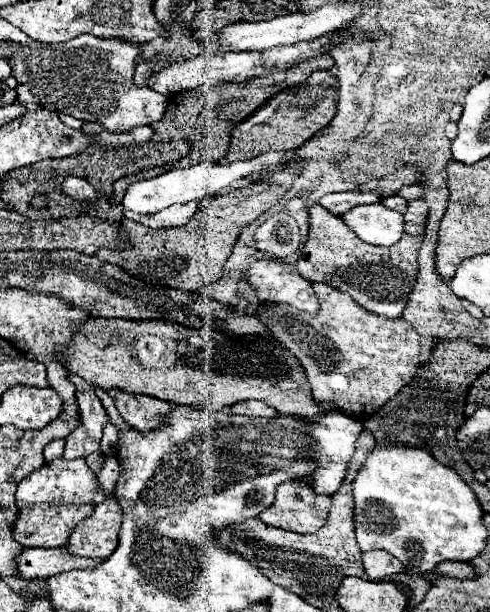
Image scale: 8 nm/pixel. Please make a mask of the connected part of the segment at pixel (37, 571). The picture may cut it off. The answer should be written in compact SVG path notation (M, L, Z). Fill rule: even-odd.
M23 549L23 553L17 557L17 573L23 579L49 579L57 573L63 571L73 571L73 569L93 569L101 561L87 559L87 557L75 557L67 553L65 549Z

